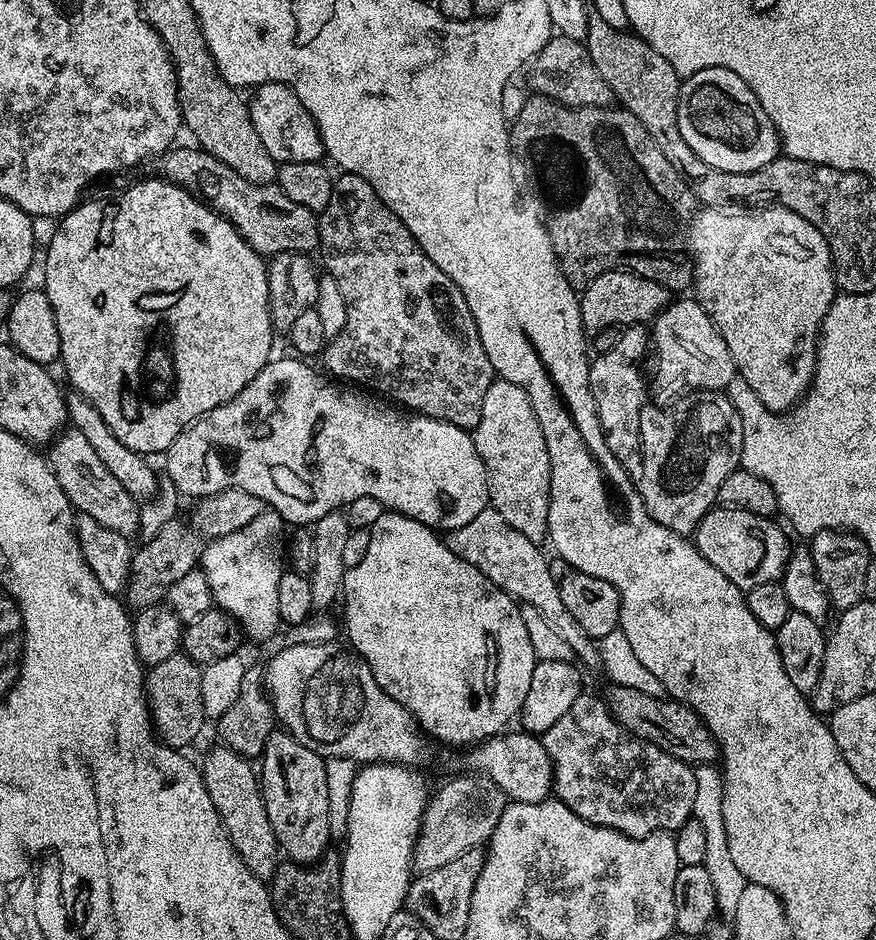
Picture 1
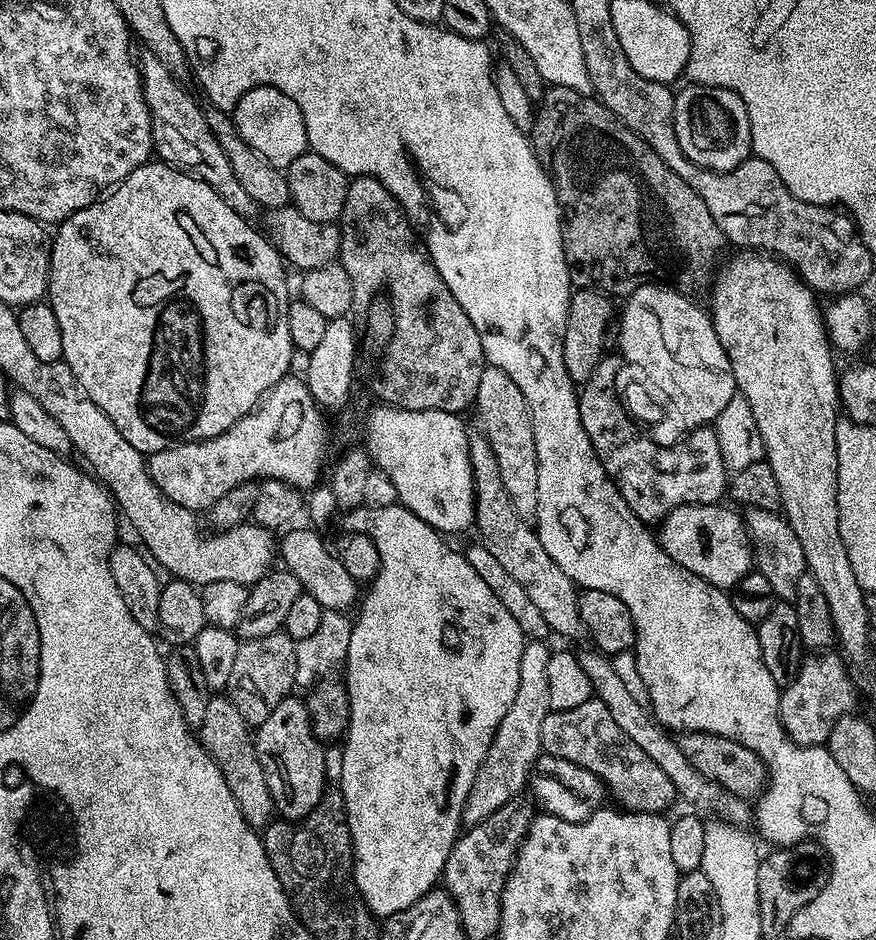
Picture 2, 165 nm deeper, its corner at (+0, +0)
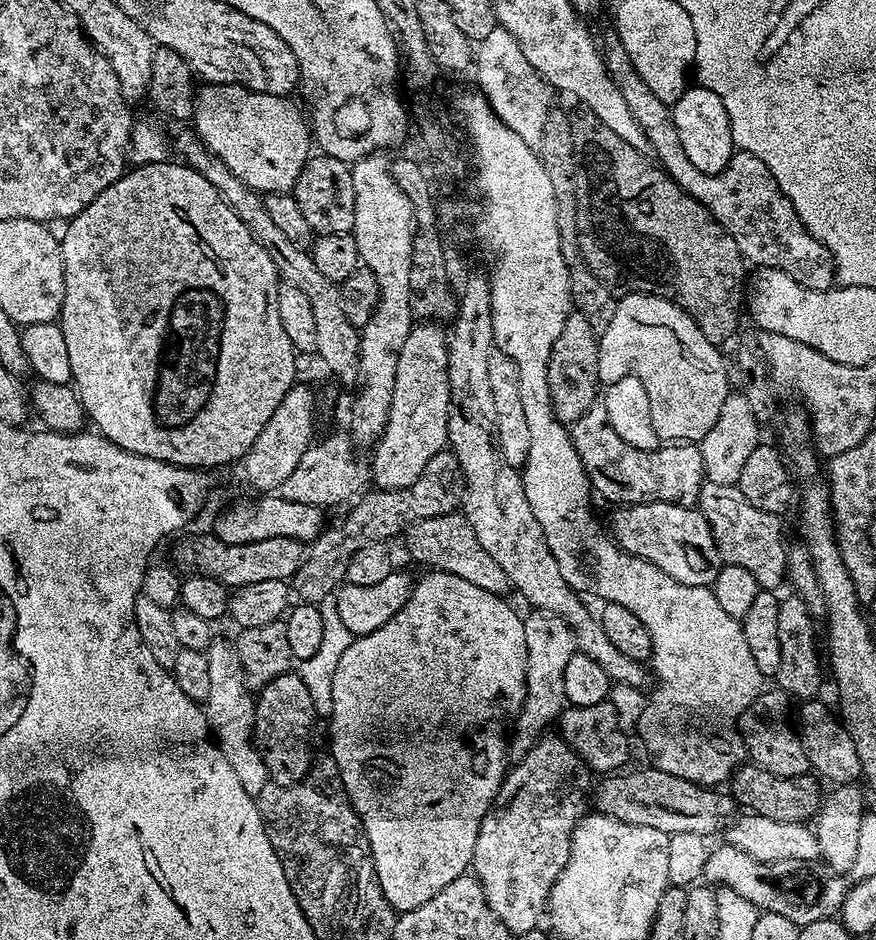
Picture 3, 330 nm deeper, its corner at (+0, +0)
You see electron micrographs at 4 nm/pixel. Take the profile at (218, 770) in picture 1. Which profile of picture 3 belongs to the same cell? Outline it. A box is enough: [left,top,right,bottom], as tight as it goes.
[202,638,268,797]

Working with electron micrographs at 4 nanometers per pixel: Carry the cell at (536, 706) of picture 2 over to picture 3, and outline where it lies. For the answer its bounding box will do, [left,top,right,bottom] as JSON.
[506,610,578,761]

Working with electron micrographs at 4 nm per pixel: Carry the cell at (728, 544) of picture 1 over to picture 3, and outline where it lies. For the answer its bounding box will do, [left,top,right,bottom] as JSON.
[610,500,722,586]

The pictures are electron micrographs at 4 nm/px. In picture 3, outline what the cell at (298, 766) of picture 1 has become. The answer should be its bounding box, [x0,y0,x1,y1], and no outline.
[255,670,318,784]

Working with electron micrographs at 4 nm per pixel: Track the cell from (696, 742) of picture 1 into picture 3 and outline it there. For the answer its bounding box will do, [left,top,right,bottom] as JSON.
[730,763,822,824]

